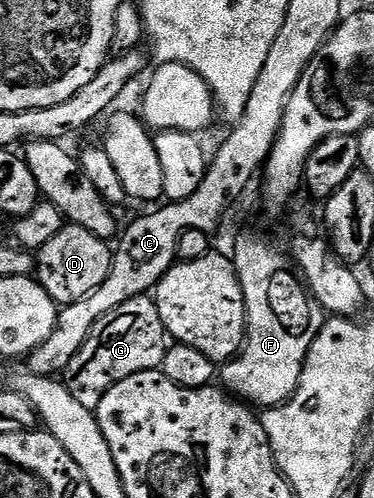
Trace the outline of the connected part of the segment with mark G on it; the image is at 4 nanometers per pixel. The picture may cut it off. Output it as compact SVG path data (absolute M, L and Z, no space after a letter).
M153 296L128 299L128 303L108 311L94 324L88 339L76 351L72 363L68 363L64 383L83 407L97 410L100 399L116 383L140 371L161 369L167 348L168 334Z

